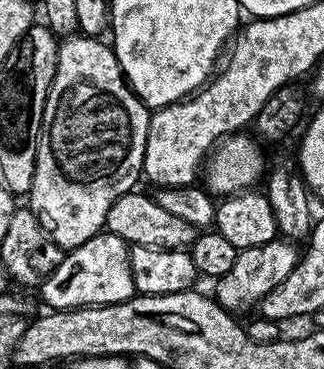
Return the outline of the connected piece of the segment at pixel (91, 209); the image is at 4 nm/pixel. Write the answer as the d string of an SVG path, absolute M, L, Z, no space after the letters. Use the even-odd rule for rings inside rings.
M68 36L59 43L56 52L56 75L48 89L46 96L46 104L44 105L44 115L42 116L42 124L40 125L40 143L36 149L36 167L34 168L34 184L26 195L27 205L34 212L34 216L38 216L38 224L42 224L42 228L46 228L46 232L50 236L50 240L54 240L54 244L58 244L60 249L67 252L78 248L82 244L86 244L86 240L93 238L95 234L101 233L106 224L106 212L110 212L114 200L118 200L118 196L133 193L136 181L141 181L142 171L144 169L144 153L146 152L146 132L148 131L149 107L141 102L132 87L128 85L128 79L120 70L120 65L116 59L116 51L112 49L107 41L101 40L96 36Z

